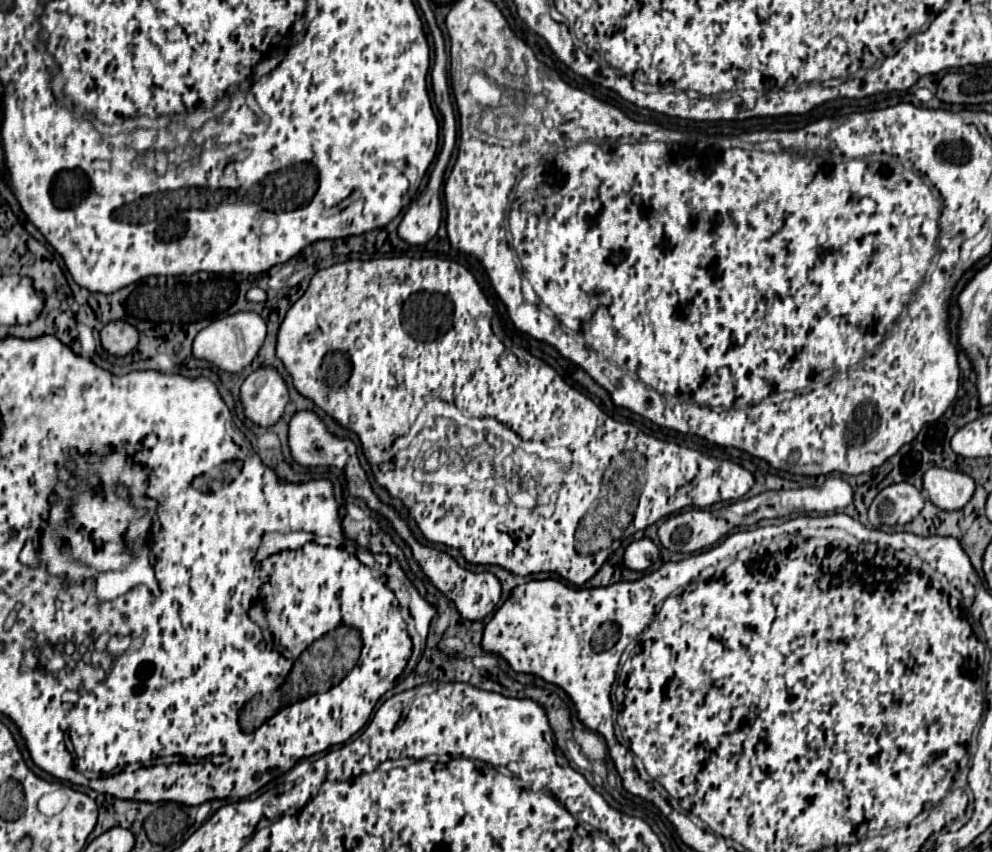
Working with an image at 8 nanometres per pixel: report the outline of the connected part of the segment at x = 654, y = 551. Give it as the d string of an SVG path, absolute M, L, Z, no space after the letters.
M643 537L639 541L633 541L625 549L625 557L623 559L625 559L625 565L629 569L643 571L643 569L649 569L659 559L659 549L649 537Z

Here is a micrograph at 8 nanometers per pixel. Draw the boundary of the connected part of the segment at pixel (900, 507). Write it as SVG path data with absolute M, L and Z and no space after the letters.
M895 483L885 487L869 507L873 527L905 525L923 509L923 495L911 483Z

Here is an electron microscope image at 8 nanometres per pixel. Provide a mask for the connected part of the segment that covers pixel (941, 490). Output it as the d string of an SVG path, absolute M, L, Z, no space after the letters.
M931 467L923 475L923 489L937 507L953 511L965 507L965 503L971 499L975 481L961 471Z

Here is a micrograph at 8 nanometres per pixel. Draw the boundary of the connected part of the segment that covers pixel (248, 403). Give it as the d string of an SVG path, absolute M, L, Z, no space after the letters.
M259 367L241 385L241 403L253 423L263 427L273 425L289 403L287 383L275 367Z

